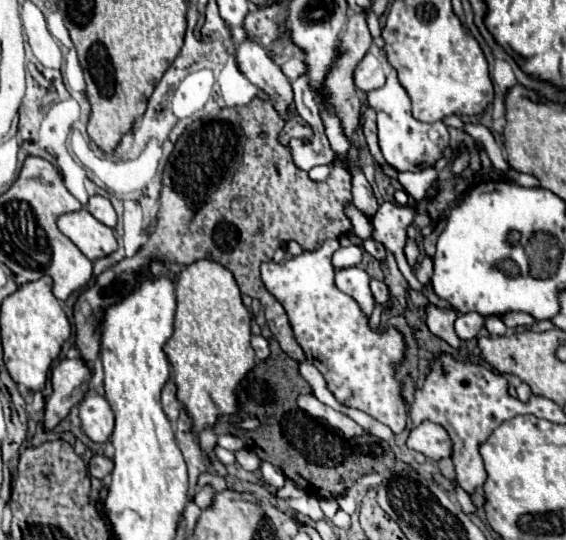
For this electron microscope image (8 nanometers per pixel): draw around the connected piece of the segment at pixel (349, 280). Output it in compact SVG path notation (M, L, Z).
M346 267L336 271L336 287L354 297L366 315L374 309L374 295L370 291L370 277L360 267Z

